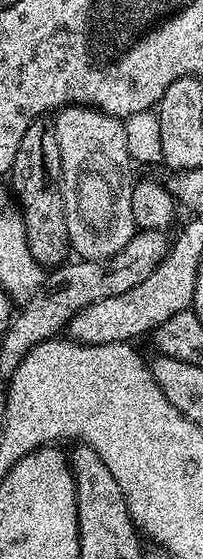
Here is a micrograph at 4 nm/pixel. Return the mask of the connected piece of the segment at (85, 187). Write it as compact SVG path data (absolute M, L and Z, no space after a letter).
M83 106L59 109L54 123L62 154L60 183L71 251L81 260L108 260L138 231L134 210L130 210L134 161L126 150L126 130L117 117Z

